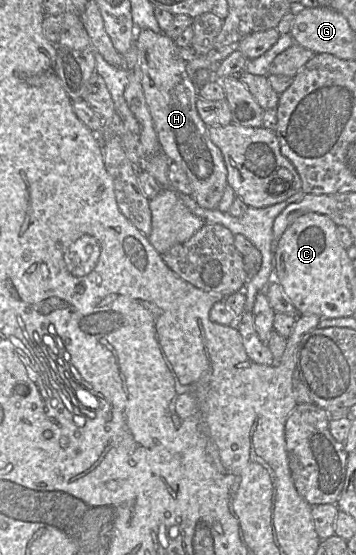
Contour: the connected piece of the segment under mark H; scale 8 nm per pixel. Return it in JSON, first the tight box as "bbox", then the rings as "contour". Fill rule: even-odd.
{"bbox":[134,29,227,209],"contour":[[[150,29],[137,30],[134,44],[138,50],[143,94],[161,149],[187,175],[193,200],[202,208],[216,209],[227,186],[227,170],[220,149],[209,138],[207,126],[197,112],[198,89],[186,71],[186,61],[179,56],[179,47],[174,43],[174,39],[162,32],[155,33]]]}

